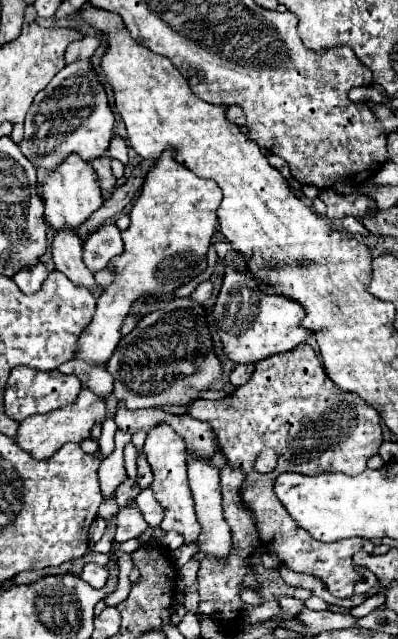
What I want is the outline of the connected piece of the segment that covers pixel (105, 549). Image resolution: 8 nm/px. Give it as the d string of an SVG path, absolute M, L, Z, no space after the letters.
M115 519L109 521L109 531L101 537L101 541L95 545L97 553L109 553L111 551L111 543L115 539Z

